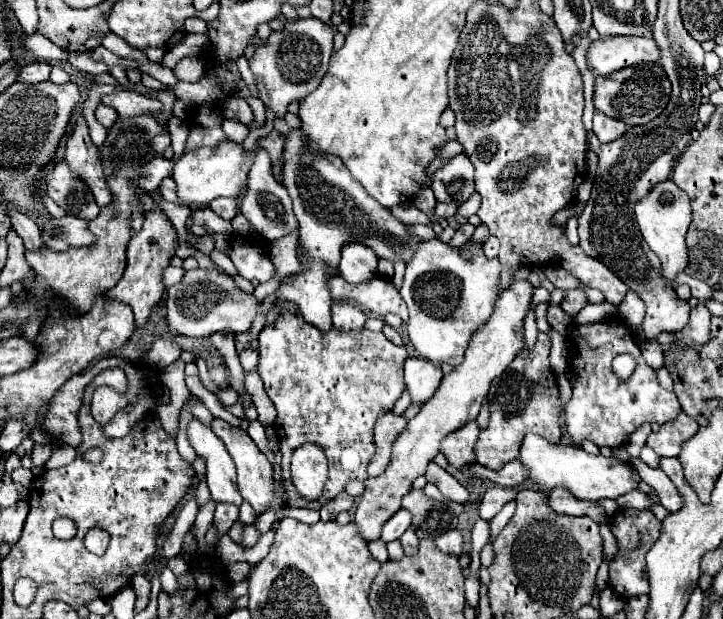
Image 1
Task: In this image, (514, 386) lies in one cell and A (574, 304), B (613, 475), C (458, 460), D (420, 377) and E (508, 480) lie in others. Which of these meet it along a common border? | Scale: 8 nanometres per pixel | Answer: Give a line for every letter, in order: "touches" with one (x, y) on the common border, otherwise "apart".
A: apart
B: touches (538, 435)
C: touches (474, 446)
D: apart
E: touches (494, 469)

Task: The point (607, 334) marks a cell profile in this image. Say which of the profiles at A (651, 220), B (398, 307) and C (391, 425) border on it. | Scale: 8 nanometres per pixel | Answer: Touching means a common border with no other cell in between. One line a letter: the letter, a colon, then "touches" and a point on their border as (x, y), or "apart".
A: apart
B: apart
C: apart

